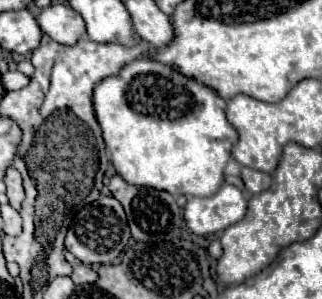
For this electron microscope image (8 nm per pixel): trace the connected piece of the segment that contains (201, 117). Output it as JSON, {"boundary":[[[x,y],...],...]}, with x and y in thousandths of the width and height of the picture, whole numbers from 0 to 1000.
{"boundary":[[[447,187],[391,214],[360,254],[323,261],[292,294],[286,341],[323,475],[342,502],[342,542],[398,615],[491,629],[528,642],[534,656],[658,656],[689,622],[689,605],[699,605],[702,615],[733,622],[764,676],[795,656],[770,642],[752,599],[717,582],[711,565],[696,582],[720,488],[739,475],[739,441],[702,401],[702,334],[627,274],[584,261],[466,187]]]}

